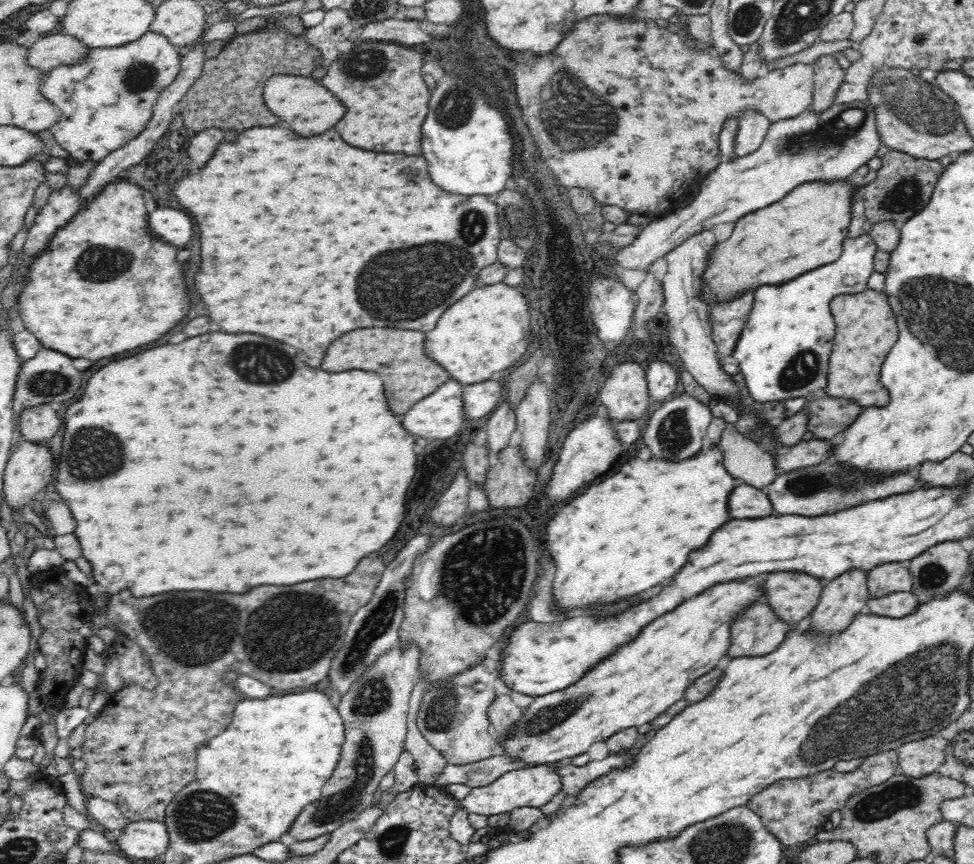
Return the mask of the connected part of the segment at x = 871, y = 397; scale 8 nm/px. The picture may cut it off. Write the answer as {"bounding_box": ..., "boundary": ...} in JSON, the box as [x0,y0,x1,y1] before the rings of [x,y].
{"bounding_box":[826,289,898,408],"boundary":[[[866,289],[855,295],[840,295],[830,303],[835,318],[836,338],[830,354],[826,394],[832,398],[850,399],[862,408],[886,406],[888,390],[880,382],[880,366],[898,340],[898,327],[884,291]]]}

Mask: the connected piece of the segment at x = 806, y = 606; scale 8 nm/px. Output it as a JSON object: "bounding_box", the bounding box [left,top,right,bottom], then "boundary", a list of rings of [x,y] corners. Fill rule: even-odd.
{"bounding_box":[764,572,824,623],"boundary":[[[773,572],[764,580],[767,602],[787,623],[798,623],[812,614],[824,592],[821,580],[805,572]]]}

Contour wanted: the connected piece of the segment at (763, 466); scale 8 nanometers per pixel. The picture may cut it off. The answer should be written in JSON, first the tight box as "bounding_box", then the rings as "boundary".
{"bounding_box":[719,423,777,490],"boundary":[[[726,423],[719,449],[723,454],[723,466],[742,480],[742,484],[764,490],[777,478],[777,467],[772,454],[764,454],[759,444],[737,430],[734,423]]]}

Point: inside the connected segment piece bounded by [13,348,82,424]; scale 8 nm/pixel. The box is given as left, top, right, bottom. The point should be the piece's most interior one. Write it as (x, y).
(50, 376)

